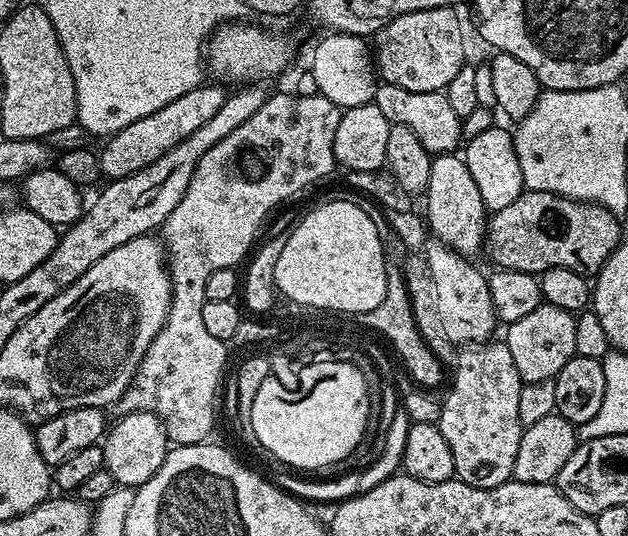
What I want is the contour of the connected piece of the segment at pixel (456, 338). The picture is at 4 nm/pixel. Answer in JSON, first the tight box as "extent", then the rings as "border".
{"extent":[424,237,498,347],"border":[[[429,237],[424,246],[424,255],[430,264],[430,276],[438,295],[438,321],[446,336],[457,347],[487,342],[498,327],[496,309],[490,300],[490,288],[485,271],[480,271],[465,255],[442,244],[437,238]]]}

